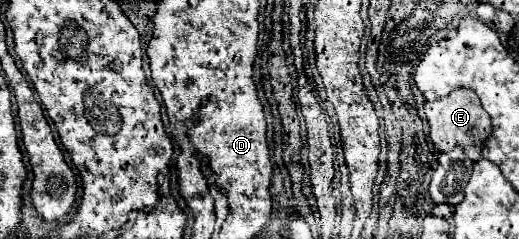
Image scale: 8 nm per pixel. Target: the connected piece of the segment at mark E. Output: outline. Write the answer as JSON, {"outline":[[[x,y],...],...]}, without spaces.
{"outline":[[[454,90],[450,96],[434,102],[426,102],[424,114],[430,124],[430,140],[438,152],[450,152],[456,146],[464,148],[464,154],[476,162],[482,152],[482,142],[490,136],[490,116],[484,112],[476,92],[472,90]]]}

